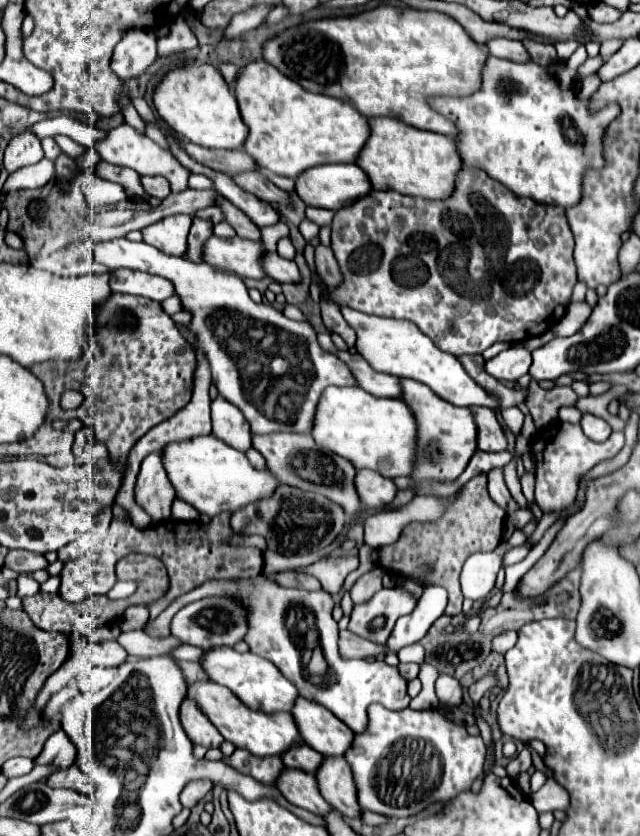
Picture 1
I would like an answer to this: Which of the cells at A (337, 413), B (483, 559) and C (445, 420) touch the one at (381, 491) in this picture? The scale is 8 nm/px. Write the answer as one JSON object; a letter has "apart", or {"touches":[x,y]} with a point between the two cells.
{"A":{"touches":[376,471]},"B":"apart","C":{"touches":[393,501]}}

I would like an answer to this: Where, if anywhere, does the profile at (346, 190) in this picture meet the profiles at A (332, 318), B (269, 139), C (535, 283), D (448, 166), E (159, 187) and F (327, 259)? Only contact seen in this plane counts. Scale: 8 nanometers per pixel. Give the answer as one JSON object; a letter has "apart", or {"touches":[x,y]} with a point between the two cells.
{"A":"apart","B":{"touches":[324,164]},"C":{"touches":[355,201]},"D":{"touches":[365,174]},"E":"apart","F":"apart"}

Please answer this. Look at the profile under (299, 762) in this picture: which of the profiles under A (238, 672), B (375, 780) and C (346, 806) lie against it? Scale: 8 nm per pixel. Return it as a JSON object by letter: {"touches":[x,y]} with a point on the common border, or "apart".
{"A":"apart","B":"apart","C":{"touches":[319,765]}}

